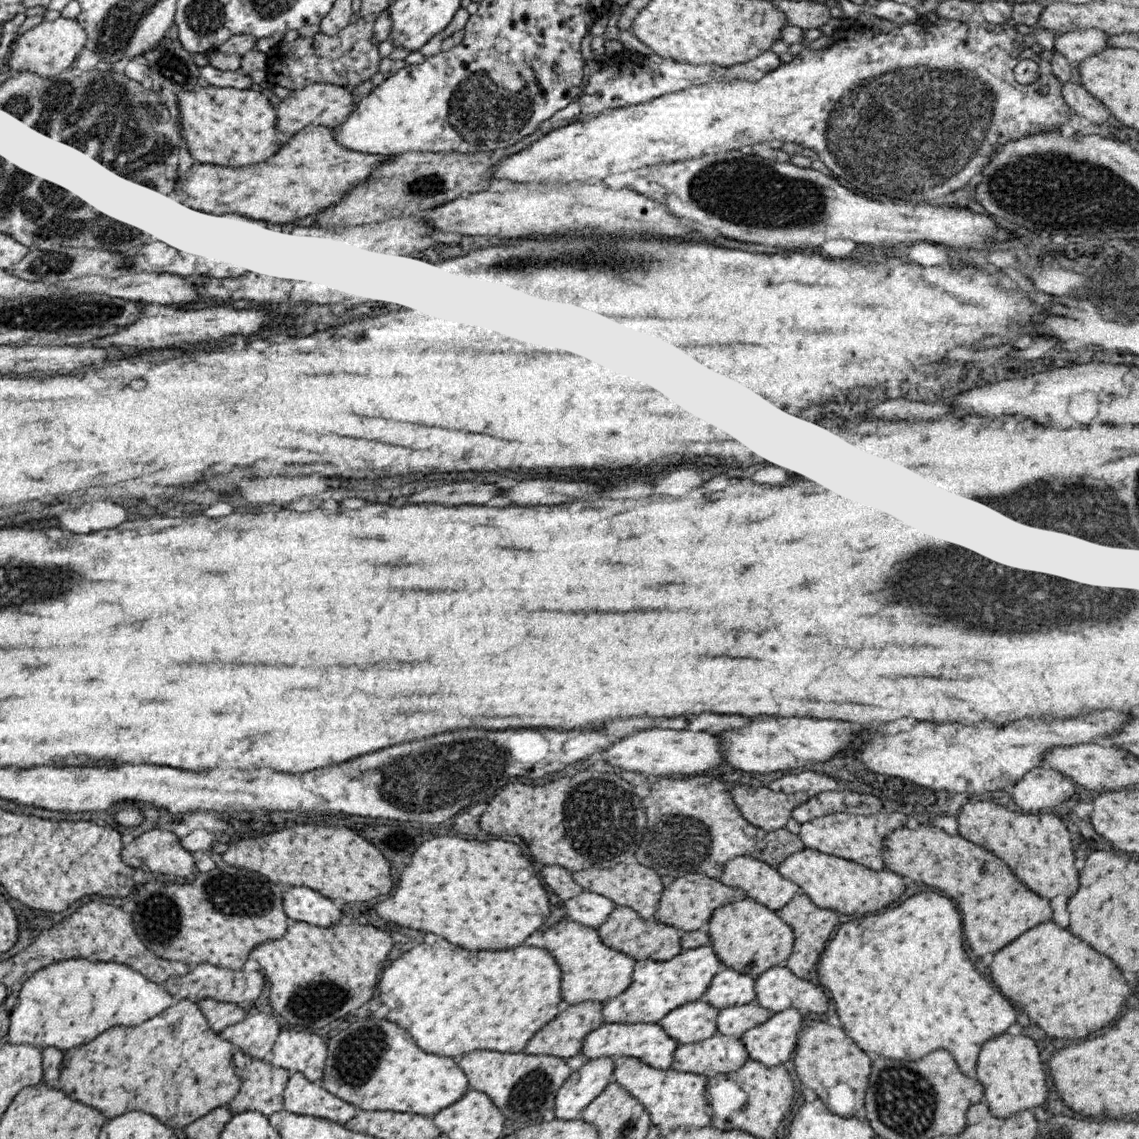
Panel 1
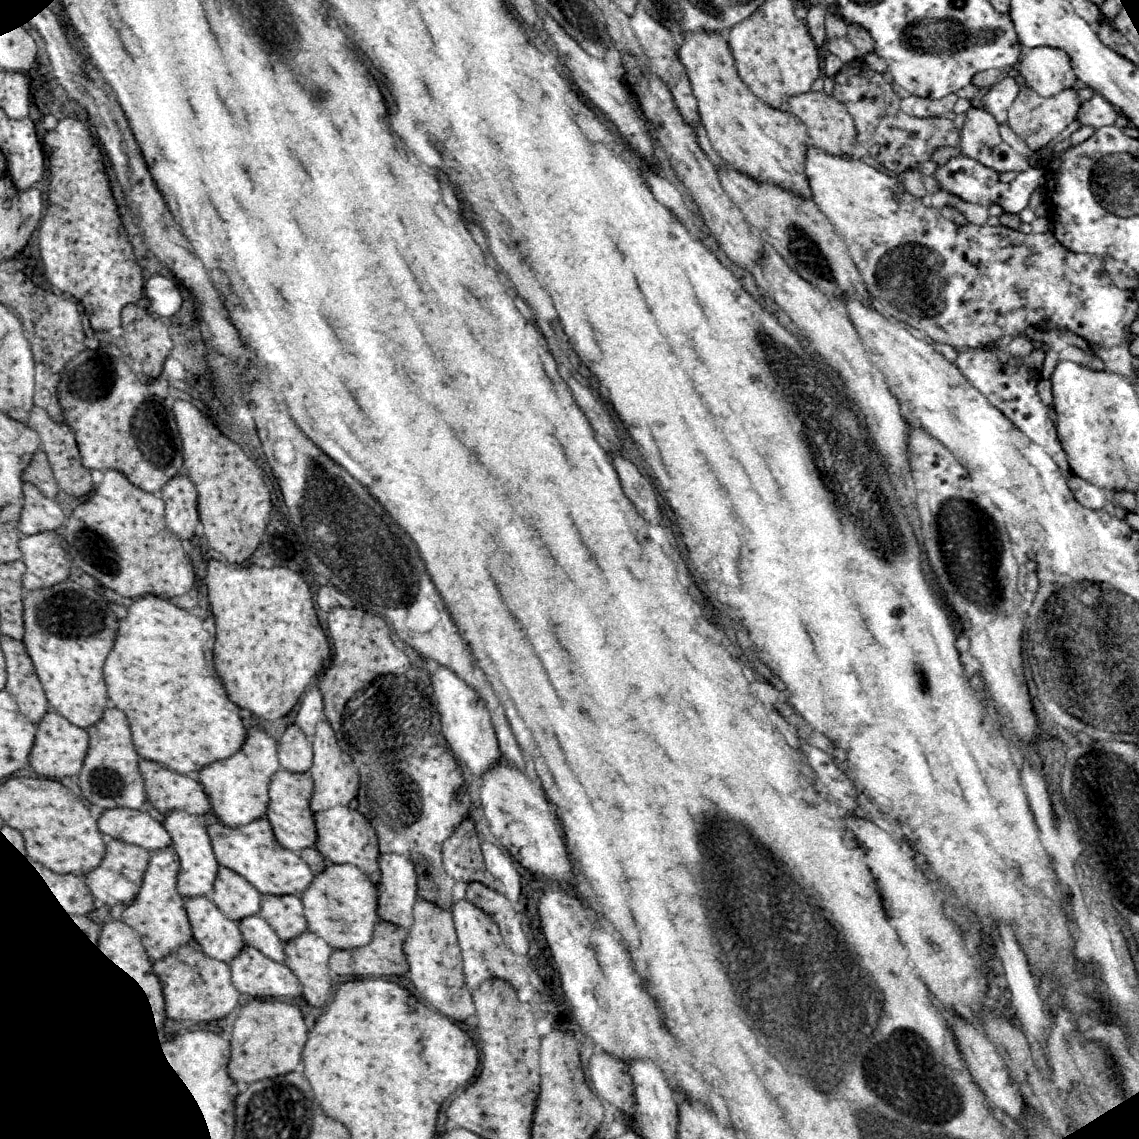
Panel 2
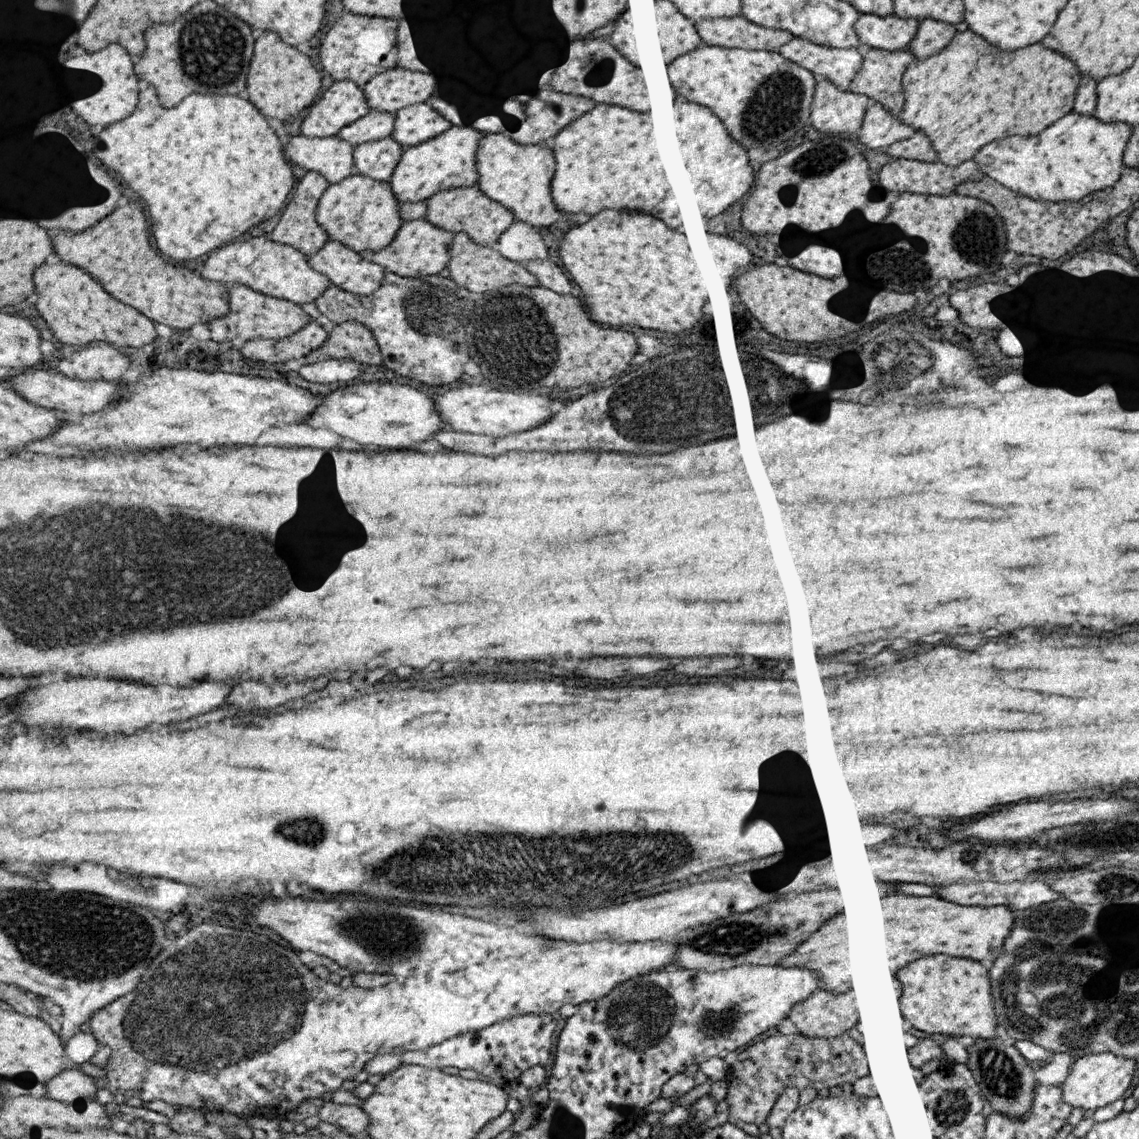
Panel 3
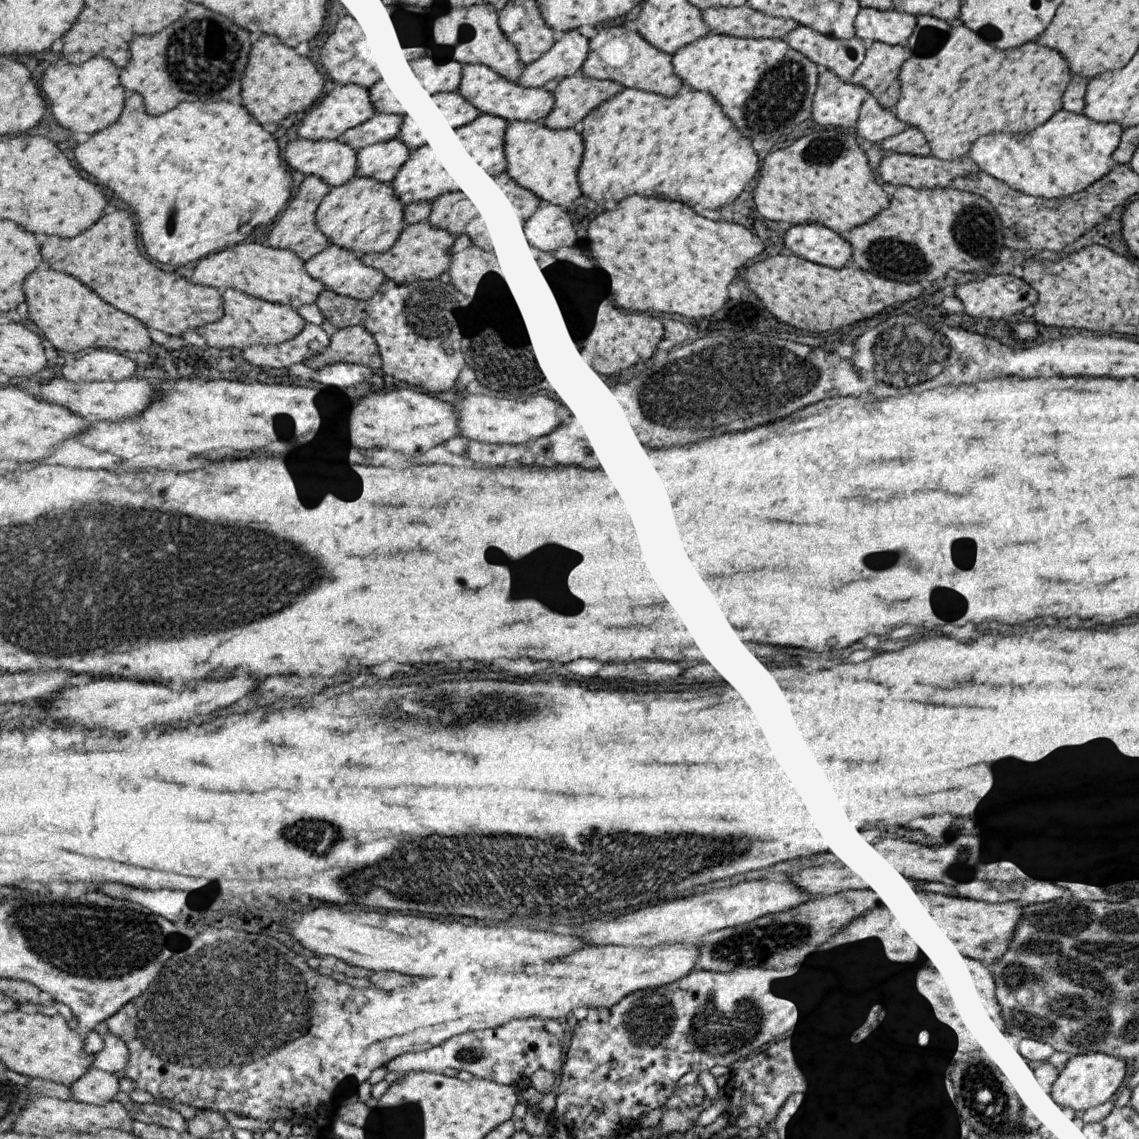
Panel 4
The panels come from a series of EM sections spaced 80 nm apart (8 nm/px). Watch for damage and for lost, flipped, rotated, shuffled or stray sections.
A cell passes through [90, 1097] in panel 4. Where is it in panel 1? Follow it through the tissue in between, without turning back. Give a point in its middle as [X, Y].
[1075, 43]

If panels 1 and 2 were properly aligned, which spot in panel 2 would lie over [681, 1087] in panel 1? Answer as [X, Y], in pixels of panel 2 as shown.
[171, 913]

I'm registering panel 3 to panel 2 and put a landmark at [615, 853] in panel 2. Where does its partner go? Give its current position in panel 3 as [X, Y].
[286, 477]

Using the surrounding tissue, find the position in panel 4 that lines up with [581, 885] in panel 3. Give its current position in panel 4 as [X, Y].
[583, 889]

